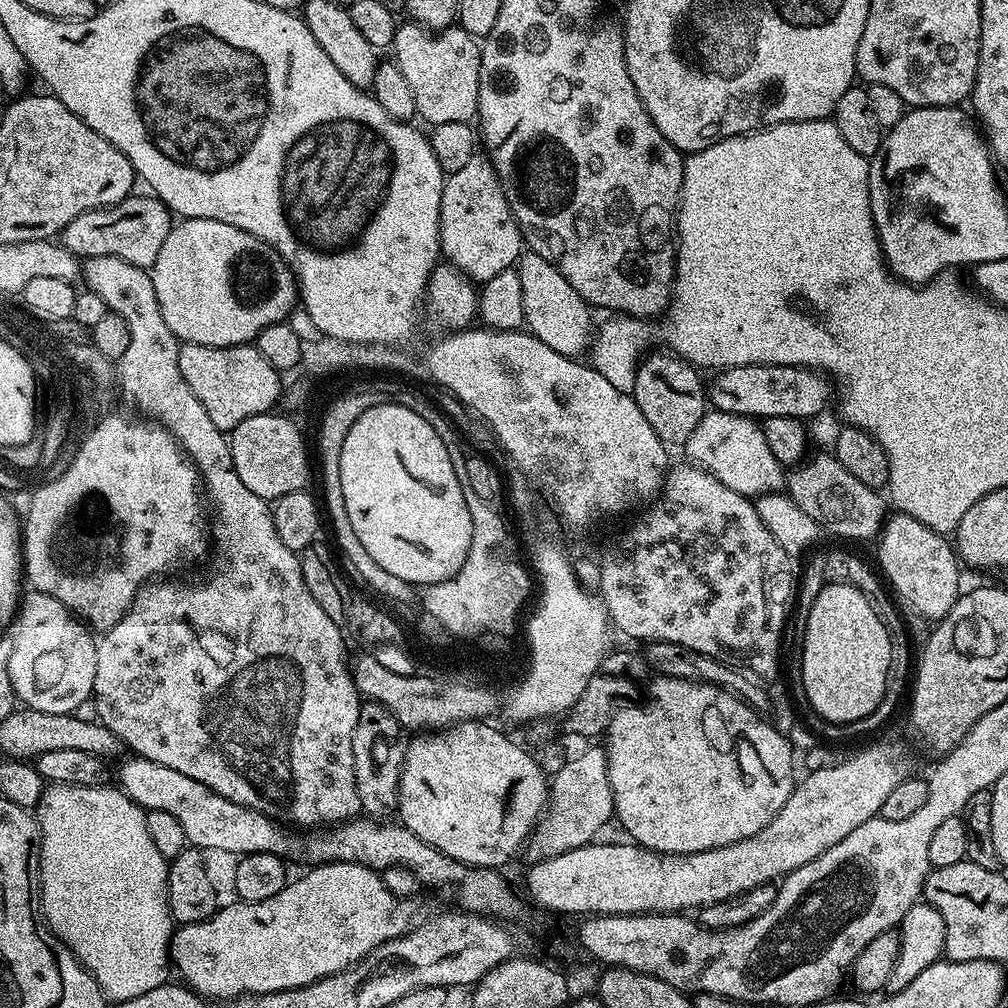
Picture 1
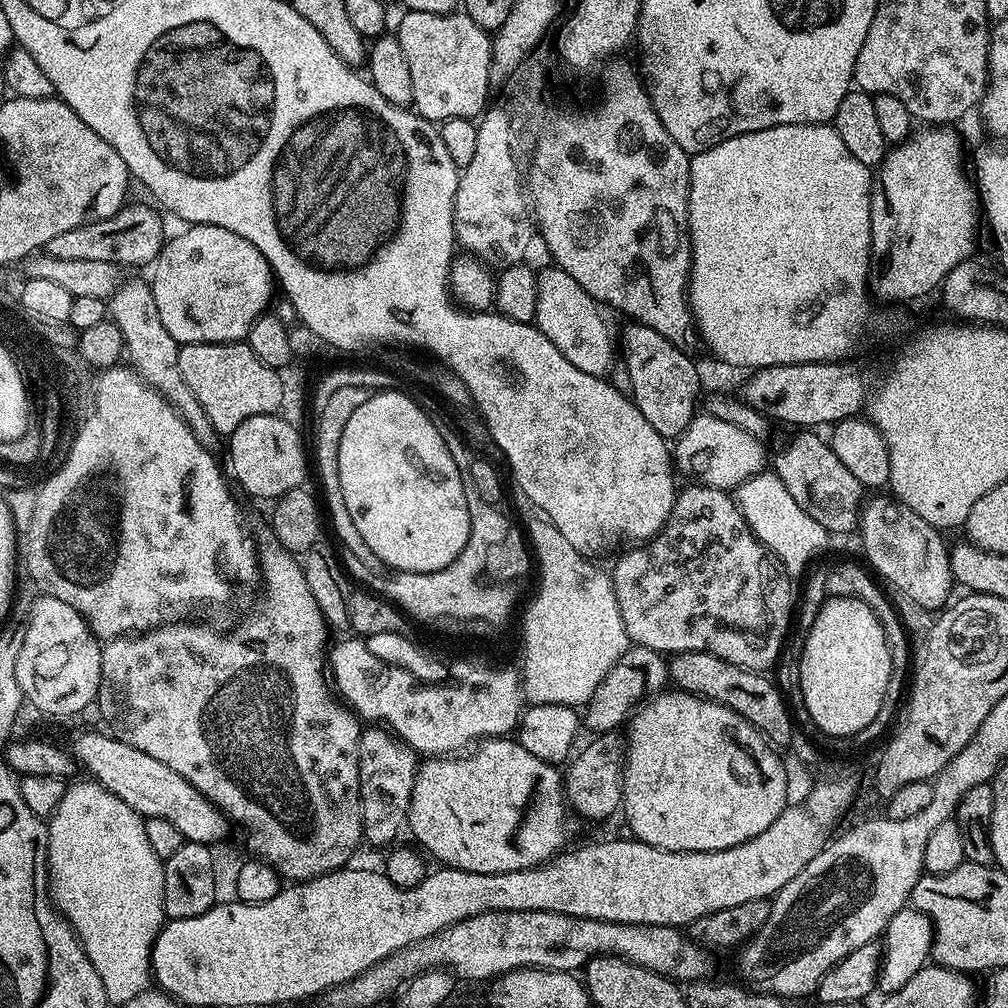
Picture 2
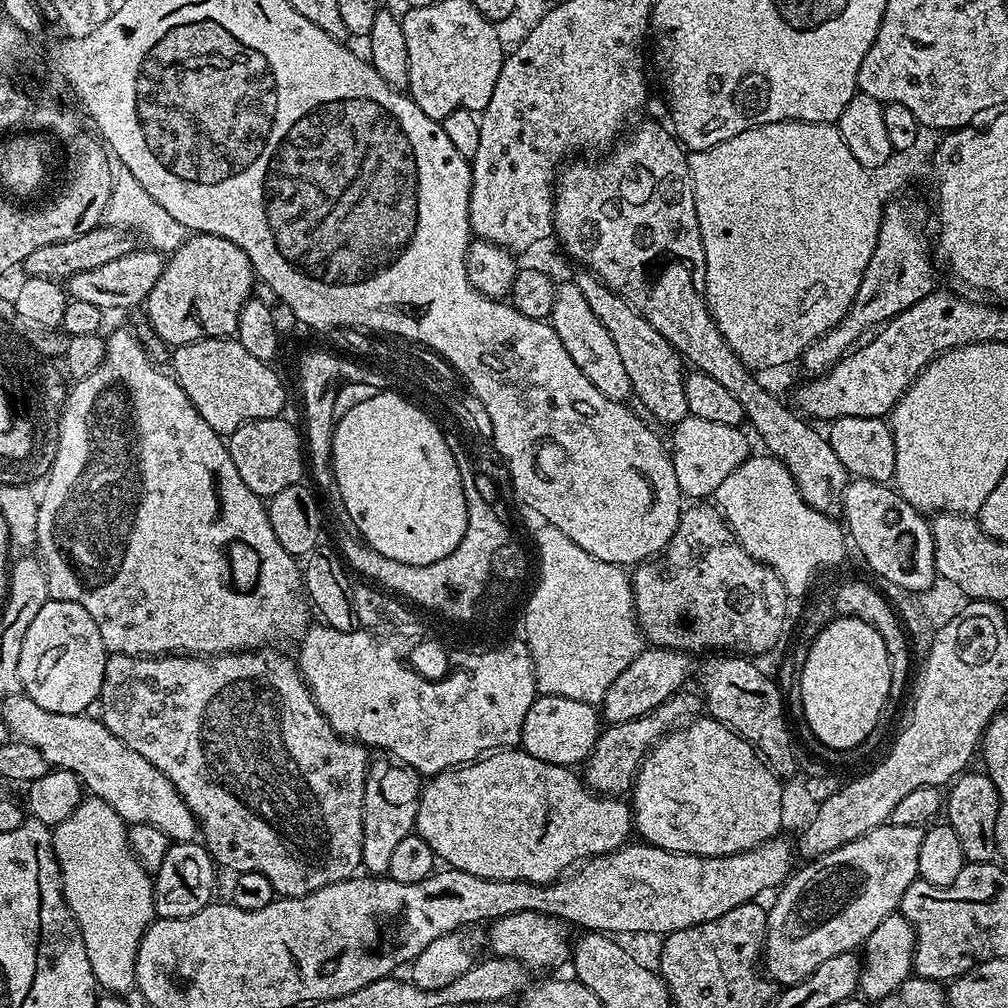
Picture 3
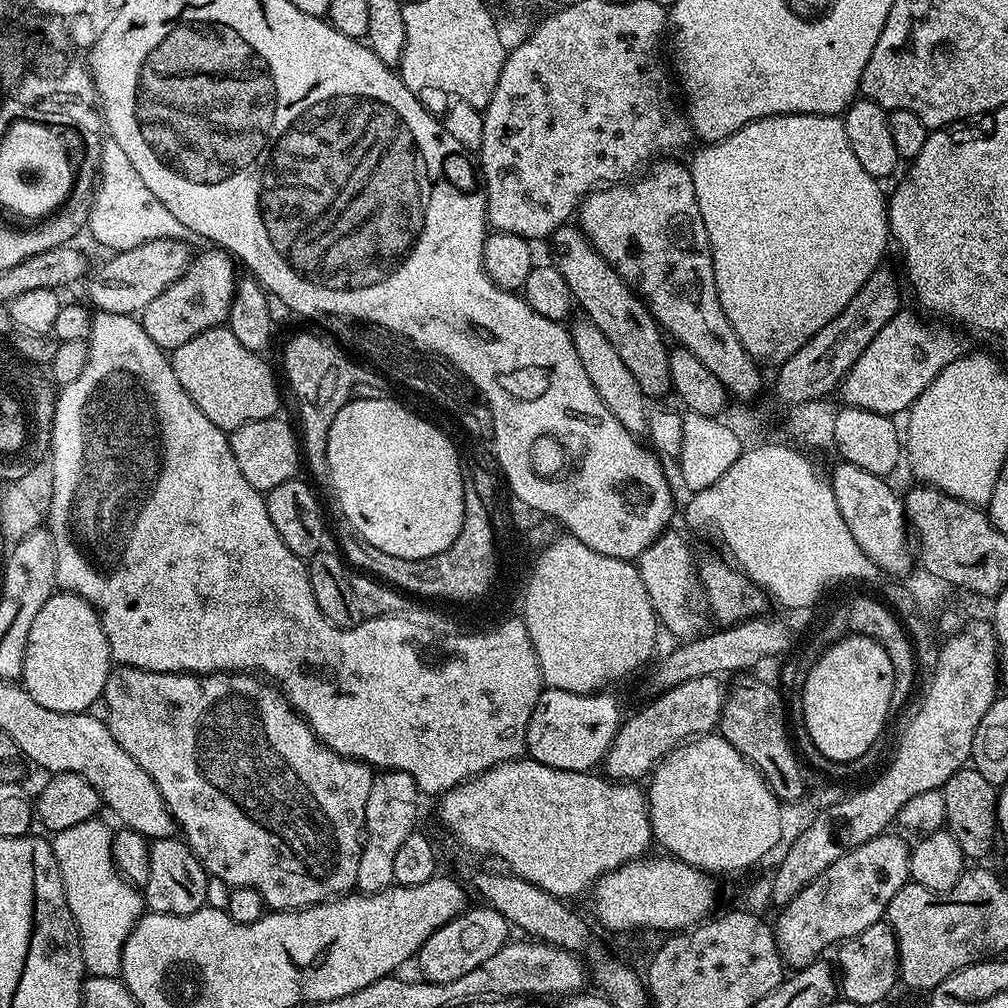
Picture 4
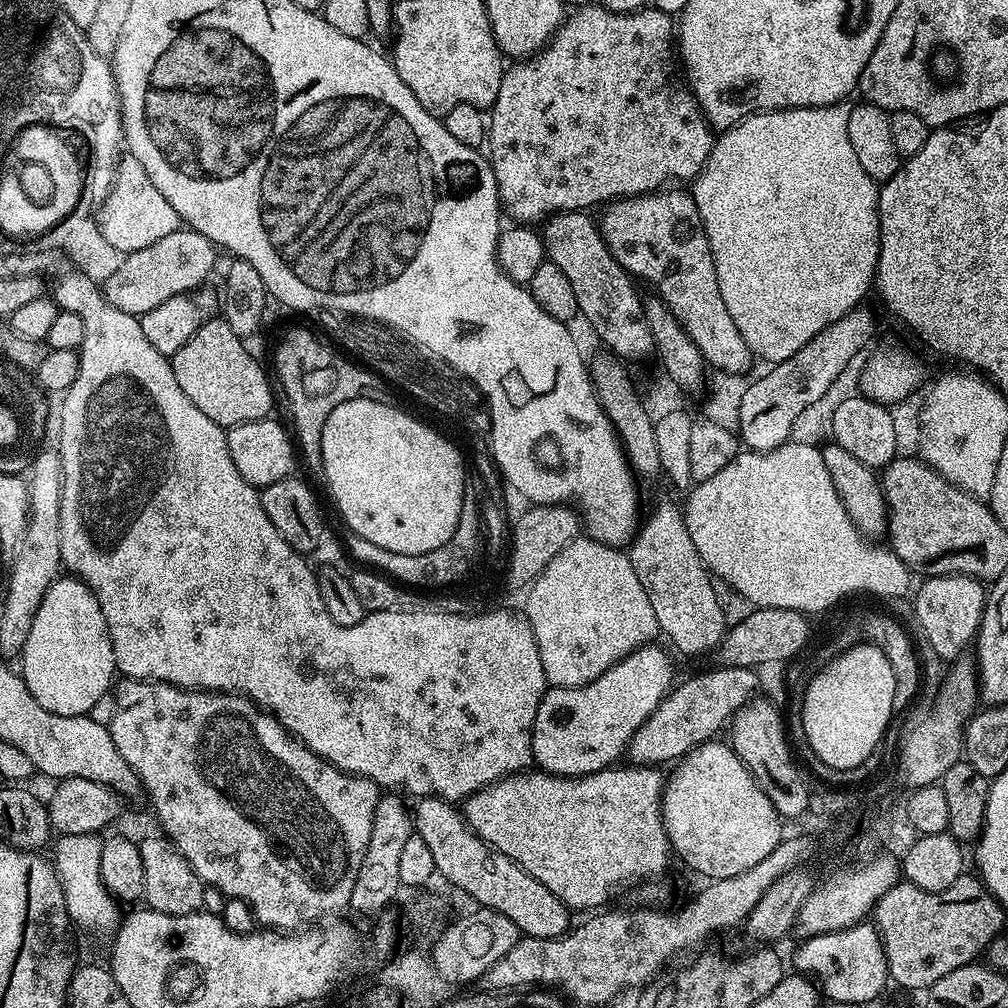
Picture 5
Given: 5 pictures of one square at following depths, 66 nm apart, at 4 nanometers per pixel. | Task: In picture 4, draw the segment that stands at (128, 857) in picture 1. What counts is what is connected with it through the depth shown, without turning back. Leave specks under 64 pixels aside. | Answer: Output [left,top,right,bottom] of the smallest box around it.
[50,818,146,976]

